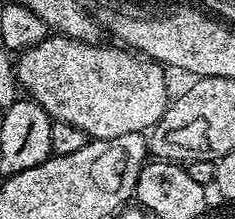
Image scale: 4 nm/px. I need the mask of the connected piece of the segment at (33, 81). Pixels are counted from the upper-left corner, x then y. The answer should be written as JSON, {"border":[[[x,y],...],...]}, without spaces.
{"border":[[[47,35],[17,57],[17,83],[51,118],[80,126],[87,137],[111,140],[120,138],[120,134],[145,133],[166,112],[167,73],[163,65],[117,47],[105,48],[102,42]]]}

